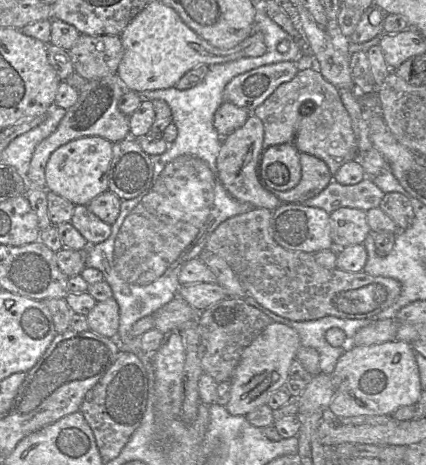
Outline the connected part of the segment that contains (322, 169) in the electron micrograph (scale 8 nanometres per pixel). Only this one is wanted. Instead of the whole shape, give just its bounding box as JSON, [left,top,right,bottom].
[270,153,333,204]

